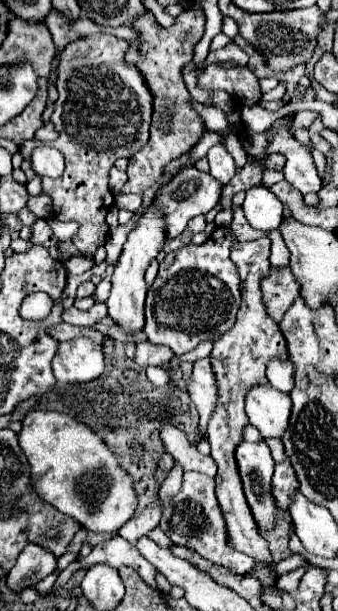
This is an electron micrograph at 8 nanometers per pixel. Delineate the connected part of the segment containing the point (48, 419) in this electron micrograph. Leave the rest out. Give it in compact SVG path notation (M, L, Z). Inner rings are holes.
M32 410L22 420L20 446L32 468L38 496L92 532L114 534L136 510L136 492L116 456L88 426L50 410Z

